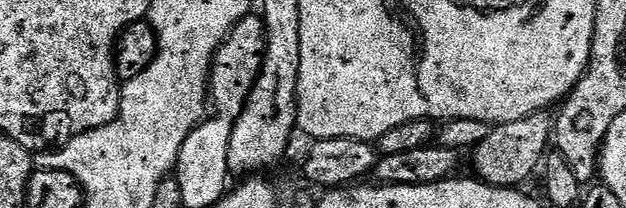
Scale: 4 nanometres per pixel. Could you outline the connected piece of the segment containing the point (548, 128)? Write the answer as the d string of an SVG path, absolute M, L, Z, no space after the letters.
M548 111L522 117L522 121L495 124L492 132L477 147L471 148L472 167L476 170L473 171L475 178L481 183L489 183L491 187L523 188L523 183L535 171L537 174L538 168L545 162L553 139L554 119Z

